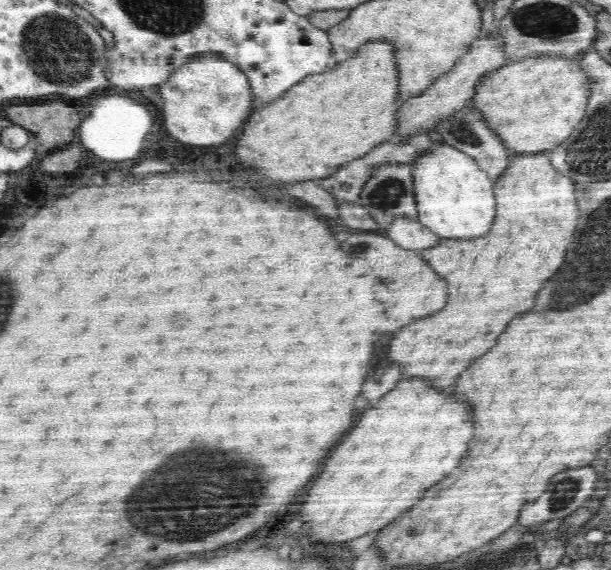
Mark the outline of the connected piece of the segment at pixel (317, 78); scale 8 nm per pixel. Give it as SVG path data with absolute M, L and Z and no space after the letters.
M376 40L360 46L354 58L337 63L322 74L312 74L292 85L274 102L255 107L244 126L242 138L236 144L236 160L246 164L250 172L268 176L272 182L306 182L328 178L347 162L364 156L379 144L396 137L399 100L399 70L395 63L395 48Z

